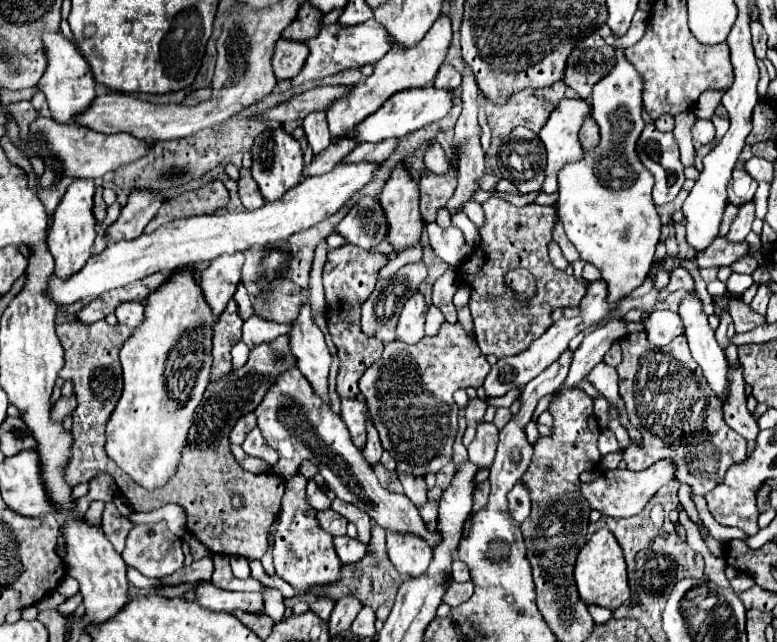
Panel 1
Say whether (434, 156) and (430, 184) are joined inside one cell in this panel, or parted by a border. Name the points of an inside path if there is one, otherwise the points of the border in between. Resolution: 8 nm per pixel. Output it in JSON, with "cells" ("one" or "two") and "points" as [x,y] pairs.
{"cells":"two","points":[[428,171],[432,171],[437,175],[446,175],[454,166]]}

